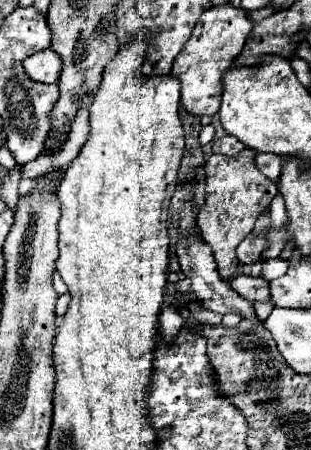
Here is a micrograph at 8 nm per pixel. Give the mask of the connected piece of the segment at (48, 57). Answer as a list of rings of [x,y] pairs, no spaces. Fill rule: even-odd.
[[[42,49],[24,59],[24,67],[30,79],[40,83],[58,83],[58,75],[62,73],[62,59],[52,49]]]

